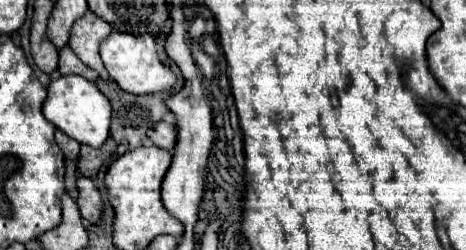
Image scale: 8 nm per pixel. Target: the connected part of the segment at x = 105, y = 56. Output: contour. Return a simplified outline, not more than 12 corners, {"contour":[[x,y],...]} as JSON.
{"contour":[[113,31],[101,43],[109,77],[131,95],[171,93],[177,75],[153,35]]}

